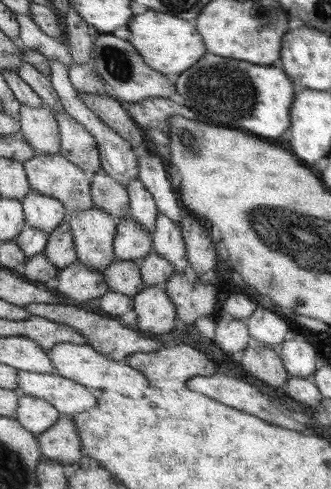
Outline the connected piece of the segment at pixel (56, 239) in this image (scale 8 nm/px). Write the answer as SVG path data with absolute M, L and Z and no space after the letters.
M66 220L62 221L56 230L51 231L49 234L49 244L45 247L43 254L59 270L77 261L74 237Z

